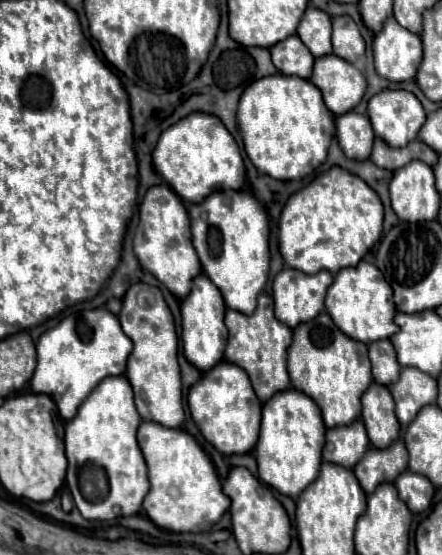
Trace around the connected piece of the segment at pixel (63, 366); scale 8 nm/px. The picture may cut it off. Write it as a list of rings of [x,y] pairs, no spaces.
[[[97,307],[67,315],[37,341],[37,367],[31,379],[31,389],[33,393],[49,395],[57,403],[59,415],[67,421],[77,413],[77,407],[101,379],[125,373],[131,347],[131,339],[121,331],[117,315],[109,309]]]

